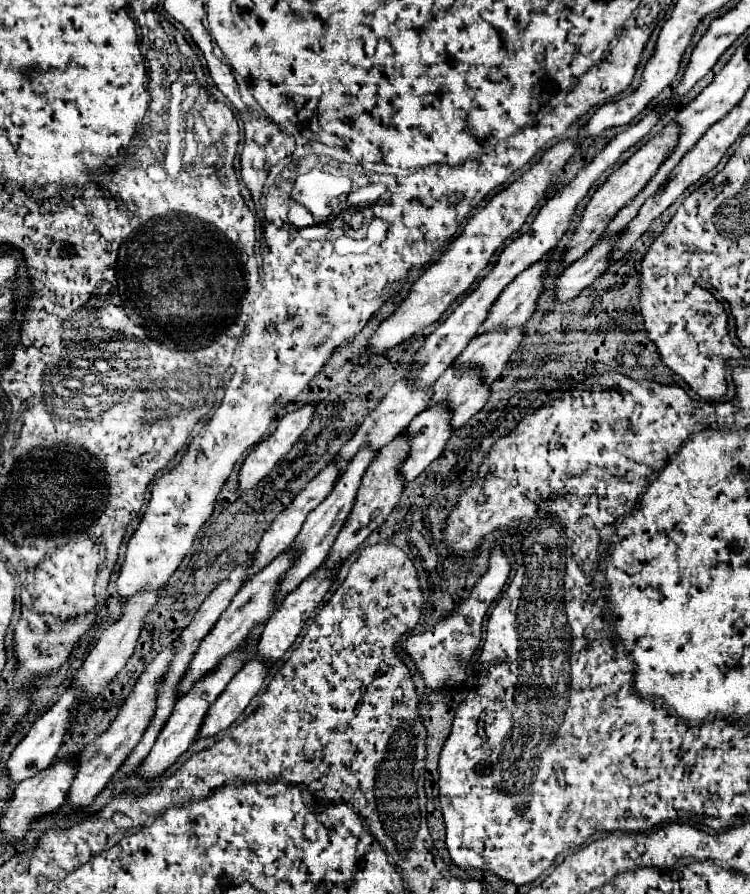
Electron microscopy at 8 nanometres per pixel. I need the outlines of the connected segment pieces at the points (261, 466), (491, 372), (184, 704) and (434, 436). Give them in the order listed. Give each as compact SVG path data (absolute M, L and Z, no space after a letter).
M308 403L308 405L300 407L298 411L284 415L278 421L276 431L258 443L258 447L242 463L242 471L240 471L240 489L242 491L252 489L258 481L262 481L274 469L274 465L284 455L288 455L292 445L300 439L300 435L312 423L314 409L316 409L316 405Z
M504 327L476 335L464 353L456 359L456 363L482 367L482 377L490 385L500 377L510 361L510 355L520 347L524 337L524 327Z
M238 647L228 657L224 657L224 661L216 667L216 673L212 673L212 677L204 677L204 681L200 681L200 685L196 685L196 689L192 689L192 693L188 693L188 697L178 699L174 713L168 719L168 725L162 729L160 737L156 739L156 745L152 747L150 755L144 759L144 763L140 767L142 777L152 779L152 777L158 777L160 773L164 773L192 745L192 741L198 739L198 731L202 727L202 721L204 721L210 705L220 697L220 693L224 691L228 681L234 677L234 673L240 671L242 665L244 665L244 653L240 653L240 647Z
M432 405L418 417L414 417L408 425L408 435L412 439L412 449L402 465L402 477L404 481L416 479L434 459L440 457L446 441L452 435L452 423L450 423L452 411L448 405Z

